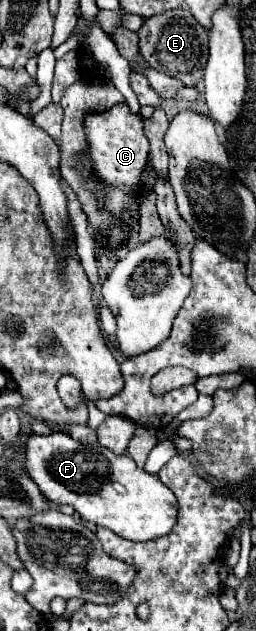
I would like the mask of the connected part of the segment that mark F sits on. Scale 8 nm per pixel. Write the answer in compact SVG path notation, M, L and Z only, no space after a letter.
M67 433L31 435L27 441L25 471L51 503L71 505L81 519L107 527L129 541L149 541L167 535L177 523L179 503L157 475L139 469L129 455L113 455L99 443L81 443Z

